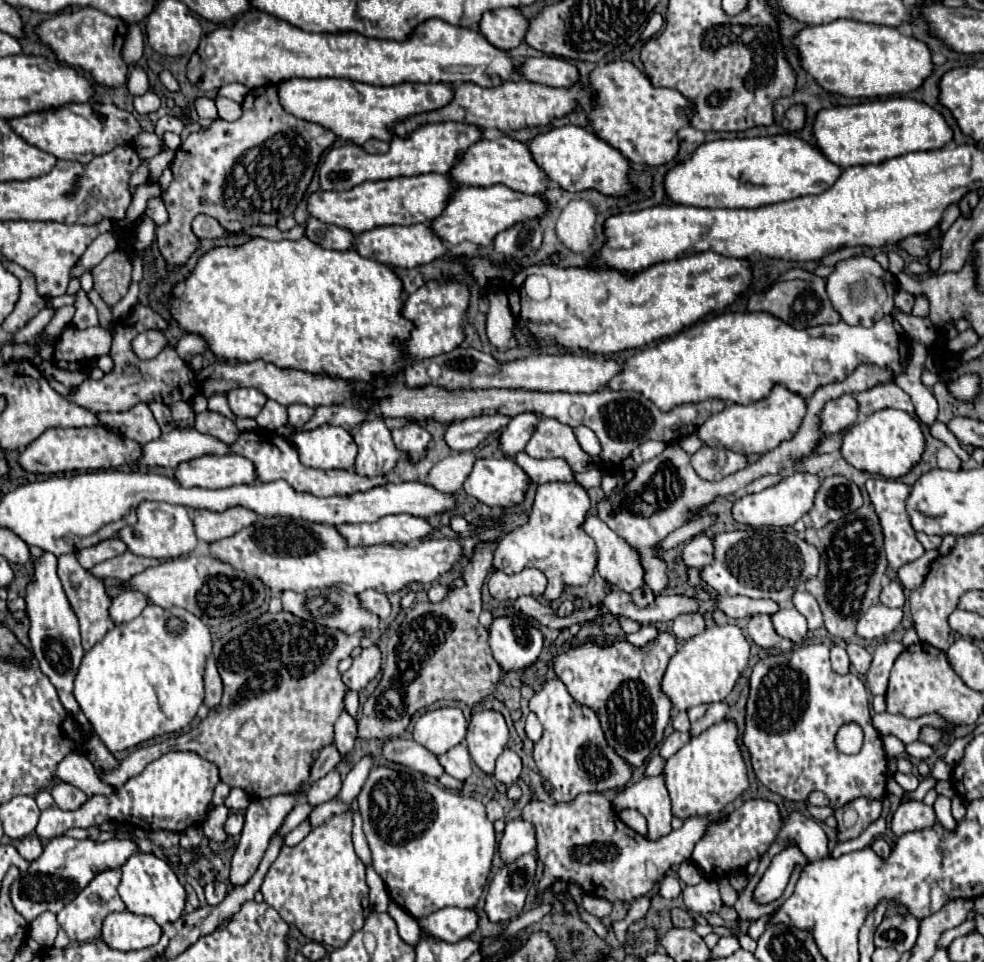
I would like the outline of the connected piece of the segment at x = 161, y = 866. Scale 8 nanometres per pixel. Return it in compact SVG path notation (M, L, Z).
M136 852L128 858L128 862L122 866L122 880L120 880L118 892L120 892L120 898L126 904L128 912L152 916L158 926L176 922L184 914L186 890L178 882L178 878L172 872L172 868L168 866L168 862L154 854Z

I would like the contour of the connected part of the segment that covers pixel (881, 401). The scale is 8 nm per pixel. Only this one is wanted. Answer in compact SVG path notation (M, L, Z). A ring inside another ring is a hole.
M894 382L880 384L868 392L860 392L856 400L858 400L858 414L862 420L882 408L898 408L898 410L914 414L914 404L910 396Z

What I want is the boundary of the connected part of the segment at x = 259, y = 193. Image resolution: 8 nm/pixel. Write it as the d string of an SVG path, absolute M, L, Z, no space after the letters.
M266 84L250 90L242 102L242 116L236 122L218 118L206 132L192 132L176 150L172 162L174 180L162 196L170 220L168 224L156 228L156 244L166 264L180 268L200 248L200 238L192 234L192 220L198 214L216 218L228 234L238 234L252 226L276 226L280 218L294 216L294 210L302 202L322 154L334 144L334 140L334 132L326 130L324 126L288 114L278 102L278 84Z

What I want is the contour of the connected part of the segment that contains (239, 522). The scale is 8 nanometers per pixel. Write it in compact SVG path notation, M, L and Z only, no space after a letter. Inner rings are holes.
M230 508L230 512L224 514L210 514L206 510L192 510L192 522L196 528L198 540L204 542L218 542L222 538L228 538L242 528L248 528L256 522L254 512L246 512L246 508Z

